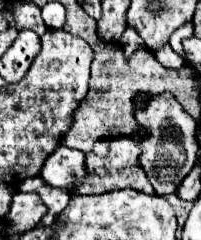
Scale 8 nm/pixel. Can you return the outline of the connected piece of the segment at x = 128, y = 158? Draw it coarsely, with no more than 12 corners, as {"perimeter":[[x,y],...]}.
{"perimeter":[[117,136],[103,158],[85,152],[91,180],[73,194],[133,188],[155,194],[139,148]]}

